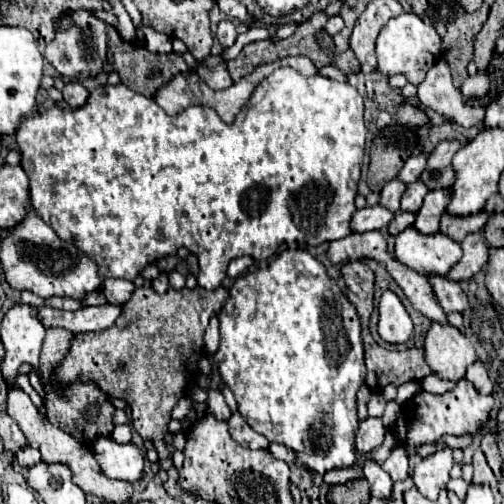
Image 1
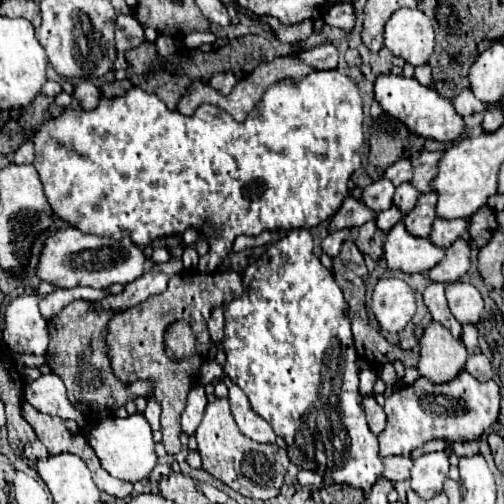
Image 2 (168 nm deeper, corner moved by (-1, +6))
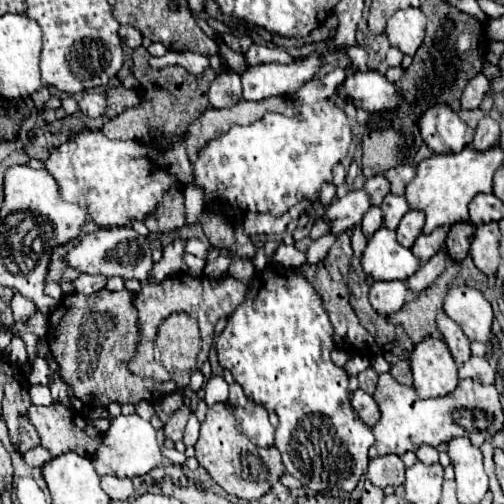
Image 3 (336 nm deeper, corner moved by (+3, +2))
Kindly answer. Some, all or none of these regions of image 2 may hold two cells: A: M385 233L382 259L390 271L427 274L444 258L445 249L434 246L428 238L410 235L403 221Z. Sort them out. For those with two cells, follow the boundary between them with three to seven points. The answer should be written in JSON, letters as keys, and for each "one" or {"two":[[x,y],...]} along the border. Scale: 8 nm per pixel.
{"A":"one"}

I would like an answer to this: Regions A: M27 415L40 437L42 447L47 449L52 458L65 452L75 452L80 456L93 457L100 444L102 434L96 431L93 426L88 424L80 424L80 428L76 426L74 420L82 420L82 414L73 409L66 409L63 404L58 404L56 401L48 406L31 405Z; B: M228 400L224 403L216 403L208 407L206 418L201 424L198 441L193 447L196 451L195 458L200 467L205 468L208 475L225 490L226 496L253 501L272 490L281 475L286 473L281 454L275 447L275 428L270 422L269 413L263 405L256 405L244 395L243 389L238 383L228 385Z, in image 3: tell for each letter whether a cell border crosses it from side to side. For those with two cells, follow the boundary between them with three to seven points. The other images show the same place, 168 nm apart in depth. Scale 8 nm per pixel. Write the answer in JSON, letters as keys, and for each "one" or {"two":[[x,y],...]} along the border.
{"A":"one","B":{"two":[[226,403],[231,408],[238,429],[244,435],[258,446],[274,446]]}}

